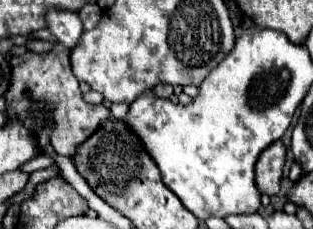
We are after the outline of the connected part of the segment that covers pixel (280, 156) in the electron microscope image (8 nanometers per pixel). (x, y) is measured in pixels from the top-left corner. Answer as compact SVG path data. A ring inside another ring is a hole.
M281 140L265 148L255 164L255 186L261 194L273 196L279 192L281 168L285 164L285 146Z

